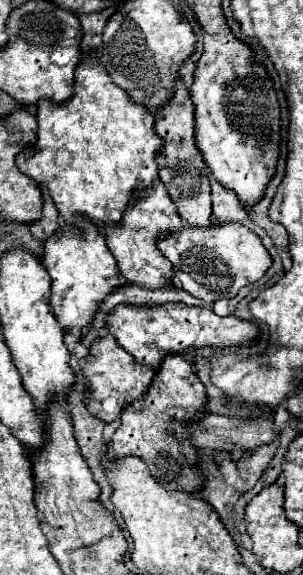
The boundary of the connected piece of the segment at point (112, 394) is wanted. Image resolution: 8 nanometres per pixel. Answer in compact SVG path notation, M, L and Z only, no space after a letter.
M106 334L98 340L92 342L90 346L90 354L80 360L82 366L82 374L88 382L88 390L90 390L90 398L100 402L96 416L104 422L114 422L120 416L120 410L124 406L128 406L130 402L142 398L142 394L146 392L146 388L150 386L150 378L154 376L154 368L150 366L142 366L138 362L134 362L134 356L130 356L122 346L118 346L118 342Z

